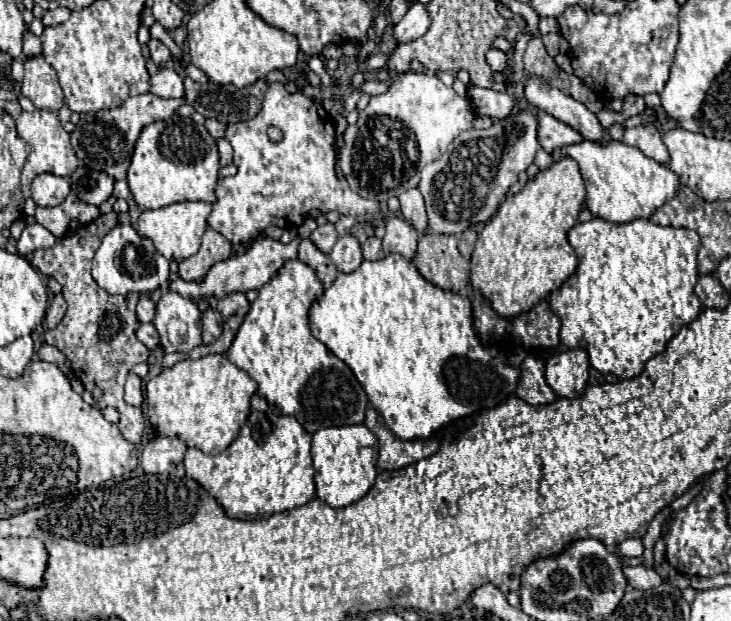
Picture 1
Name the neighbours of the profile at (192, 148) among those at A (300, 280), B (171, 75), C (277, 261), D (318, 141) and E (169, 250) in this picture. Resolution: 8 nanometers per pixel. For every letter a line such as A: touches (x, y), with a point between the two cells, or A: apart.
A: apart
B: apart
C: apart
D: touches (214, 192)
E: touches (177, 202)

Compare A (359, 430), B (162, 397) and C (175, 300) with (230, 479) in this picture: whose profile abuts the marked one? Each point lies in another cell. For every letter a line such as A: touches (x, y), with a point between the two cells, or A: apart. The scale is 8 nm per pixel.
A: touches (313, 465)
B: touches (227, 446)
C: apart

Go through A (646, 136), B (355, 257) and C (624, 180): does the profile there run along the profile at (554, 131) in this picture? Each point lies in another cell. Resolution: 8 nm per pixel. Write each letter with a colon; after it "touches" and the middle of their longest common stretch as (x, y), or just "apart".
A: apart
B: apart
C: touches (568, 145)

